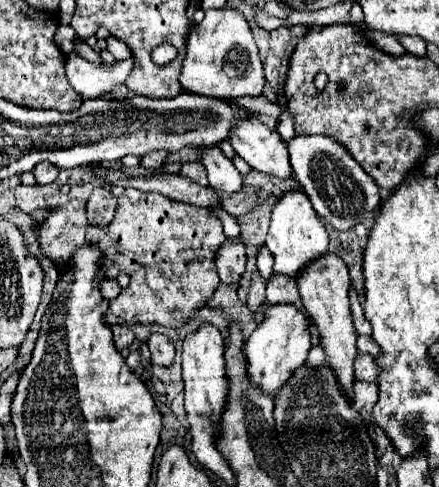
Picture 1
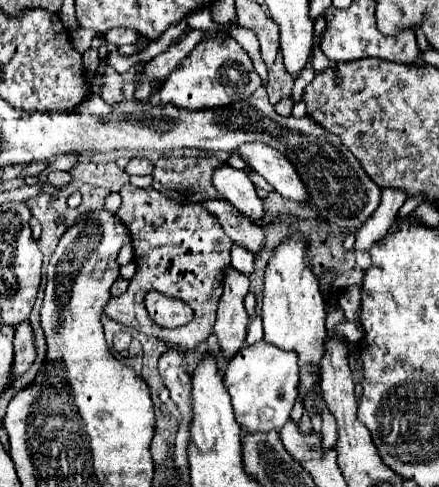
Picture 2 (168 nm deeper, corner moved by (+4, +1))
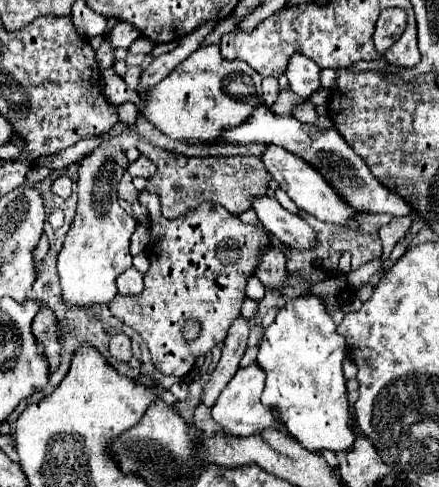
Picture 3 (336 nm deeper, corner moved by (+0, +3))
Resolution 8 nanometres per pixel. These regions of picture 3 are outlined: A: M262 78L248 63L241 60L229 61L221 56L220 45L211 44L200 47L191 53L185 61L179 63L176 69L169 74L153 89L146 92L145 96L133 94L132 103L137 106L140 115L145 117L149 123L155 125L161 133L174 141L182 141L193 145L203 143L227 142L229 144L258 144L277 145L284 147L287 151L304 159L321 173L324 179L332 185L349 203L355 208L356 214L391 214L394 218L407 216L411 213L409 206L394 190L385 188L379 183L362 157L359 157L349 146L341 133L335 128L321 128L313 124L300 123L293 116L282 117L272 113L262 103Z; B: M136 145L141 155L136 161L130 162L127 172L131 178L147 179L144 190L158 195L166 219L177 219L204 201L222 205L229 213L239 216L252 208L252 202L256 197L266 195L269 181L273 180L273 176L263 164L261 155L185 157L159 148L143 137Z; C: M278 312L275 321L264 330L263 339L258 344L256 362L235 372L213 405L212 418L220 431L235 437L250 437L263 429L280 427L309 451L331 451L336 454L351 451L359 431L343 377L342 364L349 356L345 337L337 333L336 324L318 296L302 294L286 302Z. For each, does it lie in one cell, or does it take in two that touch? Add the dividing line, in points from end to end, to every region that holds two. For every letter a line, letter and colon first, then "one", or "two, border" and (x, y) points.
A: two, border (262, 104), (259, 104), (242, 123), (226, 129), (221, 134), (223, 140)
B: two, border (141, 155), (147, 157), (155, 166), (155, 172), (148, 180)
C: two, border (256, 362), (265, 376), (259, 399), (277, 417), (279, 426)

